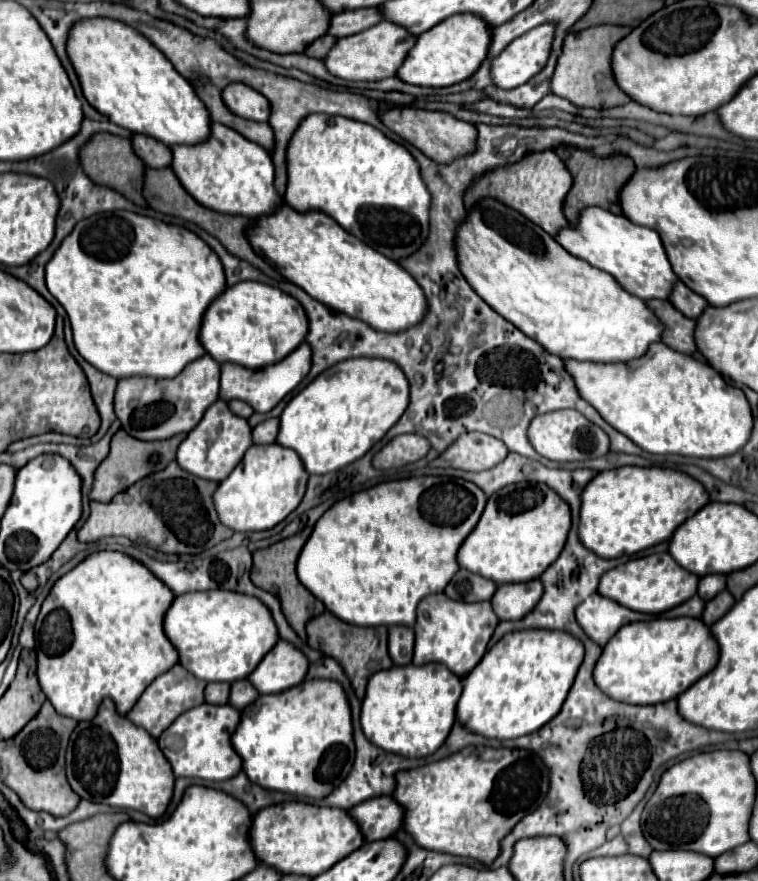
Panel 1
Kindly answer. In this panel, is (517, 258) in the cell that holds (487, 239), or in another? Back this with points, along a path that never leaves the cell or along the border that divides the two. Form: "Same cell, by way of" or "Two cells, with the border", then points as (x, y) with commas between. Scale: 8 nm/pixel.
Same cell, by way of (488, 235)

